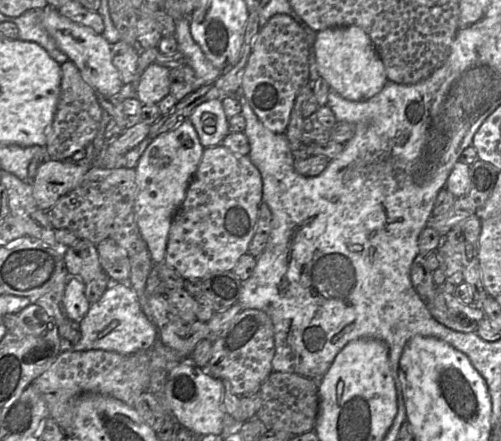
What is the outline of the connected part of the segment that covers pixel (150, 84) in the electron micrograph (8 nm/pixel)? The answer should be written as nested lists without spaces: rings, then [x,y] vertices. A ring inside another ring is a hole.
[[[151,63],[137,83],[137,98],[144,104],[158,104],[170,93],[170,69]]]

